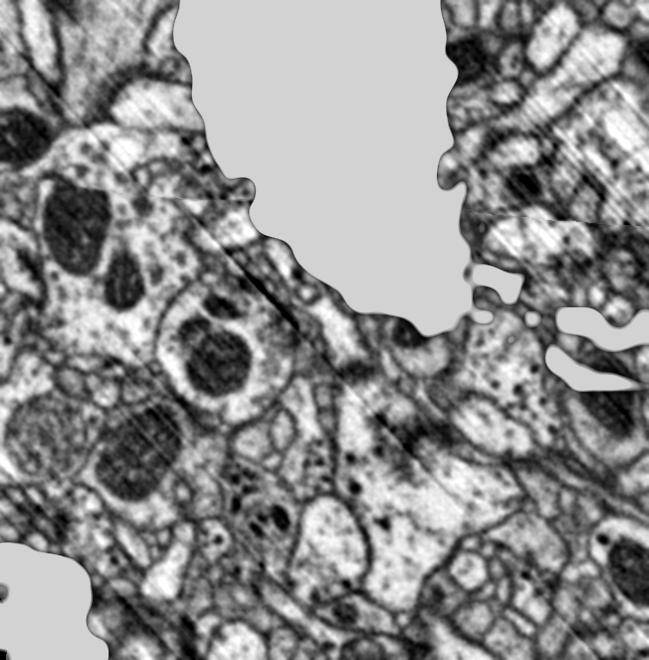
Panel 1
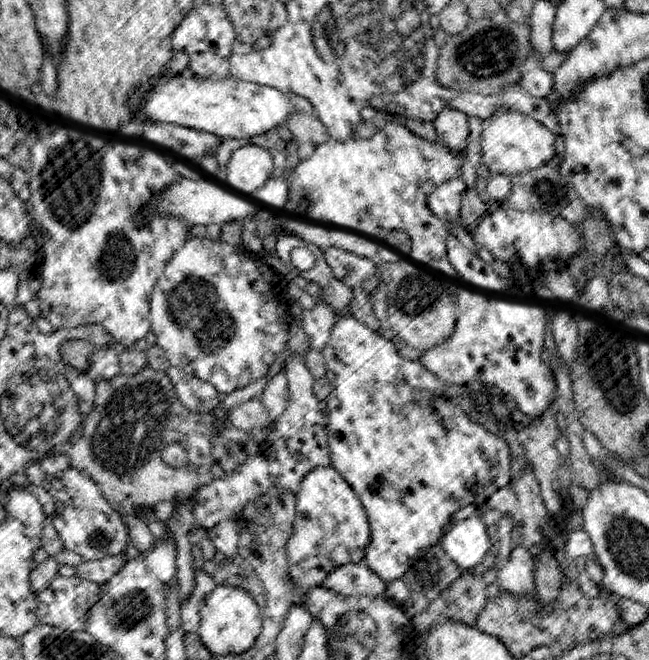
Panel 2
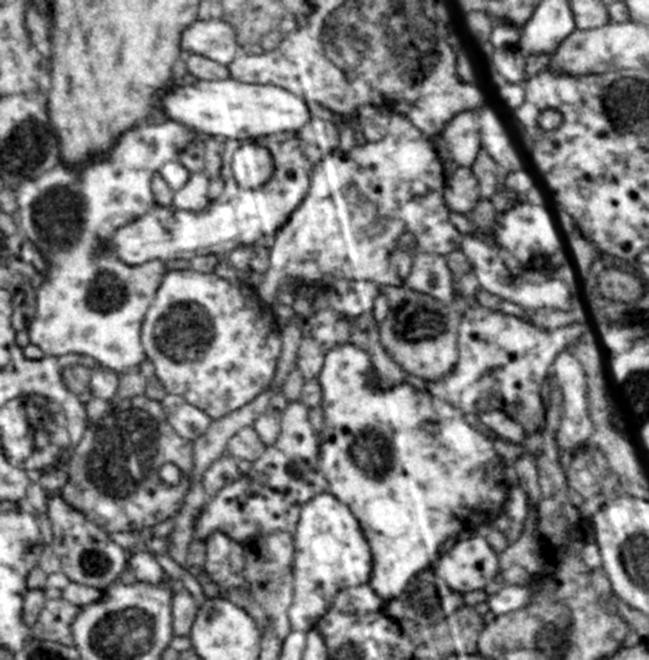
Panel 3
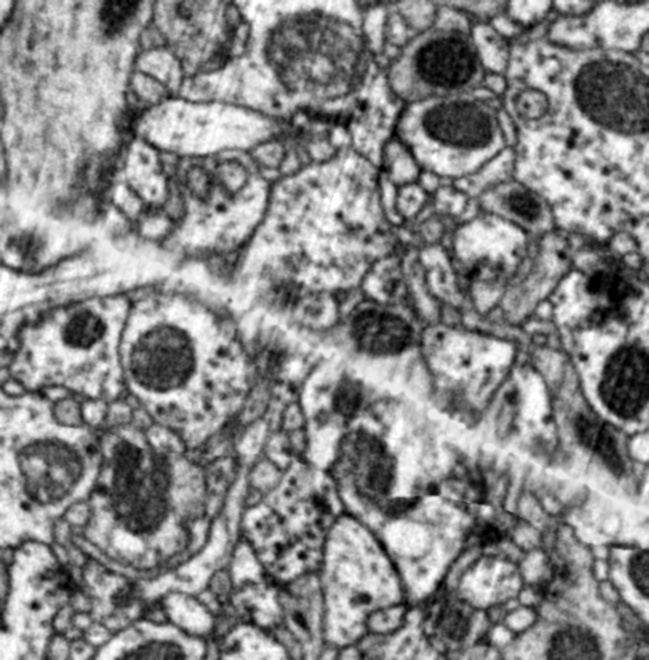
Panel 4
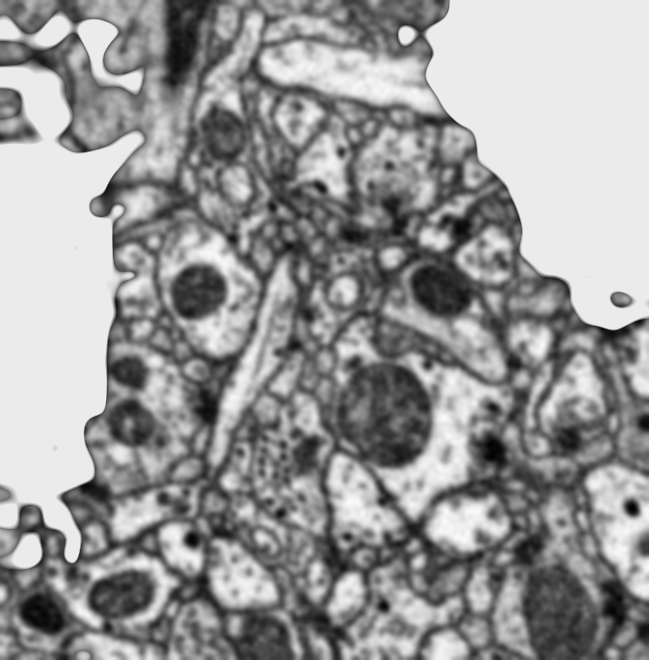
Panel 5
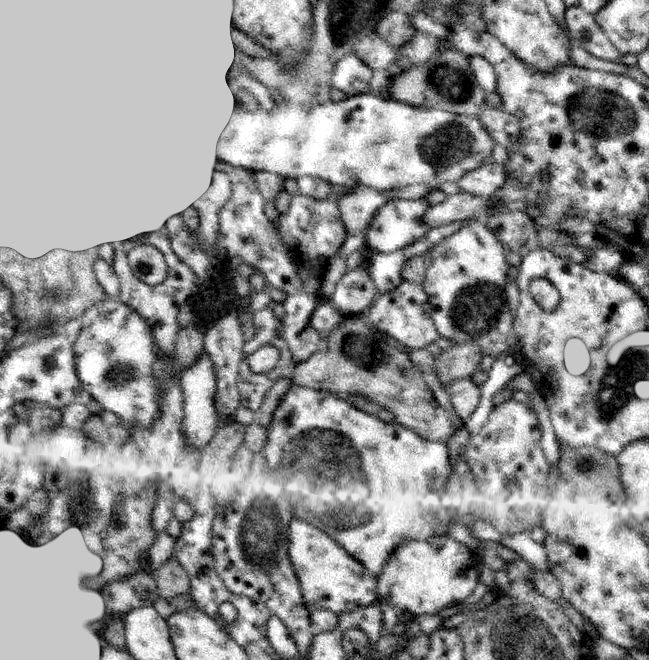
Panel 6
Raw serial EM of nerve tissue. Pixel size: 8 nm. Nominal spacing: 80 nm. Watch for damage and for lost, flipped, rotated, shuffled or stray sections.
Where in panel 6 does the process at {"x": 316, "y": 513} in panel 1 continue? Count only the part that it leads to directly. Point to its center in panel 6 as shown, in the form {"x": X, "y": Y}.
{"x": 329, "y": 579}

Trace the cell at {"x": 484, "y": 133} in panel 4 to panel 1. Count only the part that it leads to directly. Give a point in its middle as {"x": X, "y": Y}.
{"x": 519, "y": 151}

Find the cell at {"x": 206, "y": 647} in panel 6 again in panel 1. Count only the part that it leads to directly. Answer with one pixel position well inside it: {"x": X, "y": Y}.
{"x": 238, "y": 655}

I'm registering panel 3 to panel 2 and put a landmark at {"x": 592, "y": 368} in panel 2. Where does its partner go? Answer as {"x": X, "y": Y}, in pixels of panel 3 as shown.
{"x": 598, "y": 394}

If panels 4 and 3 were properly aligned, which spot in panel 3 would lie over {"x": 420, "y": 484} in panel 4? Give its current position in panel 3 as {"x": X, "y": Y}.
{"x": 435, "y": 471}

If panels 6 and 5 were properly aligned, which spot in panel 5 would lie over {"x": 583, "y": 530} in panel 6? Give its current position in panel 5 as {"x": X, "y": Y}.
{"x": 623, "y": 489}

